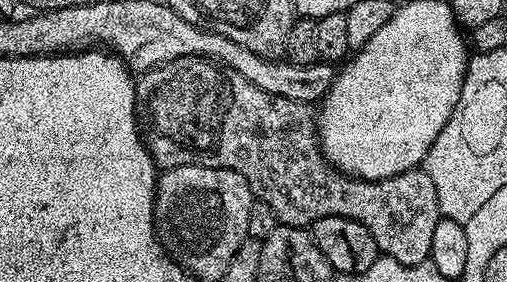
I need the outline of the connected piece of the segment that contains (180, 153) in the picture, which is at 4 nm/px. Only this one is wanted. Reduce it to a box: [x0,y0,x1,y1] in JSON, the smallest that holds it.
[136,56,442,264]

